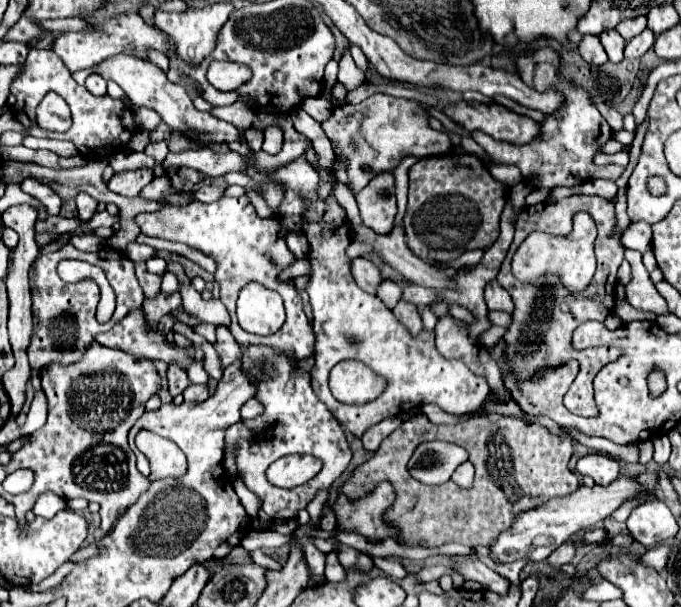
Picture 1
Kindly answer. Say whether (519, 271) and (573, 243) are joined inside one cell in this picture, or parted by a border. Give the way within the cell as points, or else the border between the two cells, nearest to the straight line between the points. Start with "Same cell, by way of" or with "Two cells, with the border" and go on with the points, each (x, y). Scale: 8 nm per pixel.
Same cell, by way of (536, 264)

